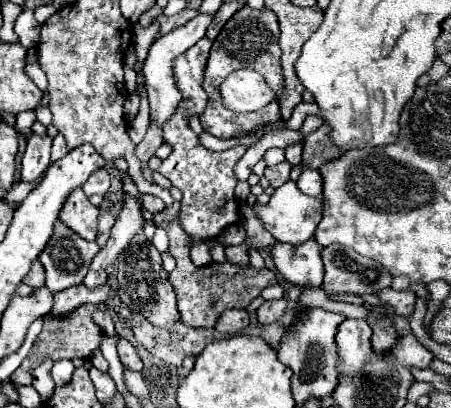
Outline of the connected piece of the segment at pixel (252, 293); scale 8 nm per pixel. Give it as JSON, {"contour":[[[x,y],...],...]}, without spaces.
{"contour":[[[174,202],[166,210],[154,214],[154,224],[158,228],[166,230],[166,234],[170,238],[170,254],[176,260],[176,268],[170,274],[168,280],[174,286],[174,292],[176,292],[176,308],[178,308],[178,314],[180,314],[180,322],[184,322],[186,326],[192,326],[192,328],[214,328],[216,318],[222,310],[246,308],[256,296],[260,296],[260,292],[266,286],[278,284],[274,272],[268,270],[268,268],[258,272],[252,266],[240,268],[240,266],[234,266],[230,262],[224,262],[224,264],[212,262],[208,266],[198,268],[190,260],[190,246],[188,246],[190,240],[184,234],[184,230],[180,230],[178,210],[180,210],[180,202]]]}

